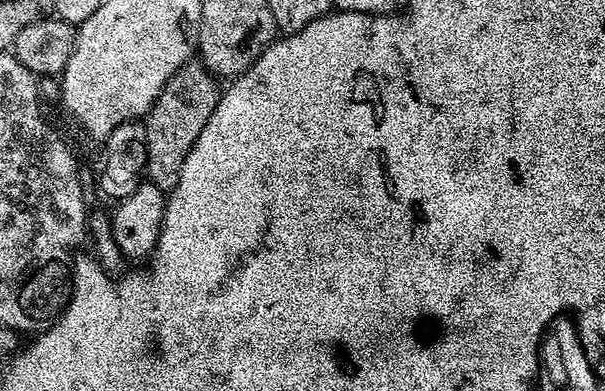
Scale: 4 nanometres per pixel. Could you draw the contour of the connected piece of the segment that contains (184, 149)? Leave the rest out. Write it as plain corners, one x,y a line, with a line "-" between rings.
201,62
185,63
166,82
160,97
150,107
149,115
145,116
148,149
145,178
162,191
169,193
174,190
184,157
188,157
196,137
200,137
200,129
208,125
208,117
212,117
212,109
216,109
218,104
218,83
216,76
207,67
202,66

